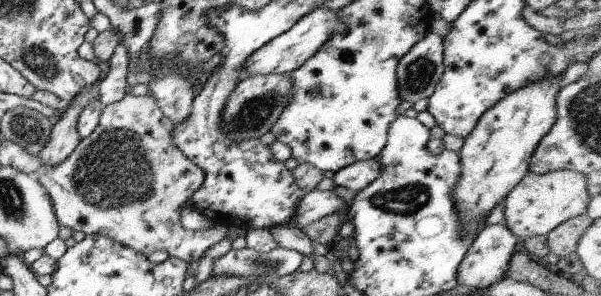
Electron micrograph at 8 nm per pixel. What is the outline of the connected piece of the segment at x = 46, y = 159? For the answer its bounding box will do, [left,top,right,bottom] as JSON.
[38,83,101,166]

